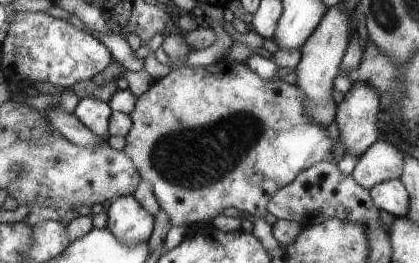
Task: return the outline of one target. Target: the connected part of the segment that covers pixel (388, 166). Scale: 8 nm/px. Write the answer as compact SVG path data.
M377 139L364 155L357 159L351 178L369 190L386 180L398 180L403 168L401 151L390 142Z

